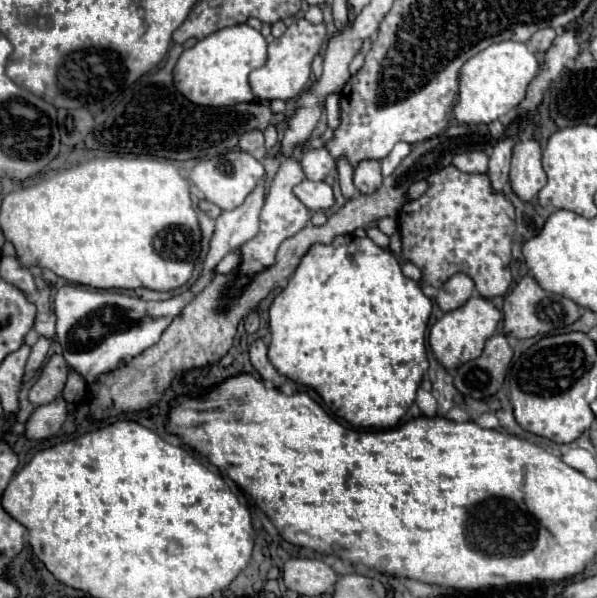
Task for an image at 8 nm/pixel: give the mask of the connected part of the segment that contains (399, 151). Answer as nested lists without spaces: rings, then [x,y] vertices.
[[[399,142],[399,144],[389,152],[389,156],[387,156],[385,160],[381,160],[381,172],[383,172],[383,176],[393,174],[393,170],[401,164],[401,160],[409,154],[409,150],[411,150],[411,146],[409,146],[409,144]]]

